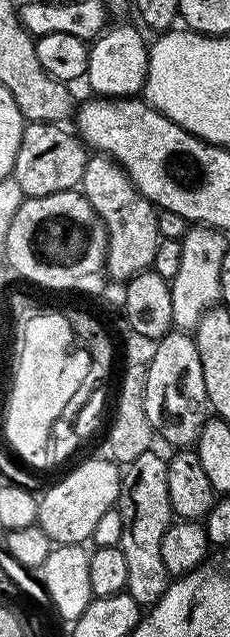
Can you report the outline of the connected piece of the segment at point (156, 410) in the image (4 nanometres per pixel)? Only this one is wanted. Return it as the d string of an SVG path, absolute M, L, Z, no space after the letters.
M174 330L156 341L154 348L151 360L147 362L147 385L144 391L148 422L154 433L173 444L172 447L192 445L207 418L208 405L198 346L190 333Z

